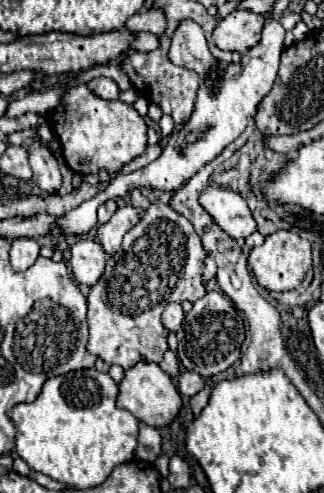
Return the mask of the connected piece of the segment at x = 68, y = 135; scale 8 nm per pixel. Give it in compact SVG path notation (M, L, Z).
M85 84L63 92L63 102L49 114L49 124L61 144L63 158L75 174L97 174L99 168L117 172L123 164L143 154L147 146L147 124L131 104L121 100L103 100Z

